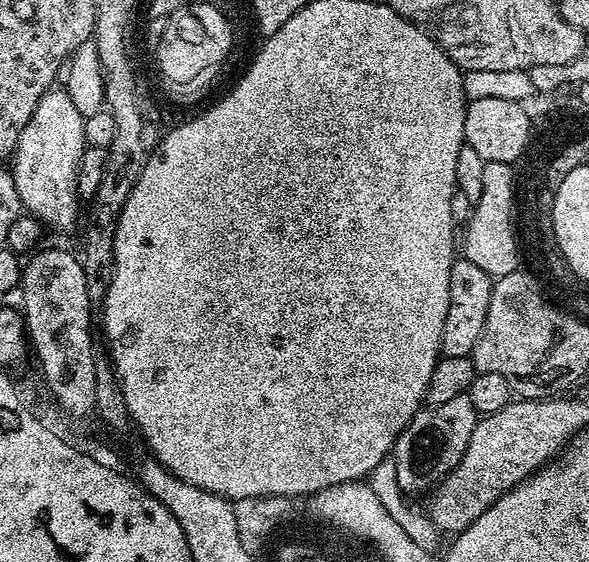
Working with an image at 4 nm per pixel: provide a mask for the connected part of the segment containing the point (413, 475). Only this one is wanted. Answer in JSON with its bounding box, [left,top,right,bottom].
[390,392,478,495]

